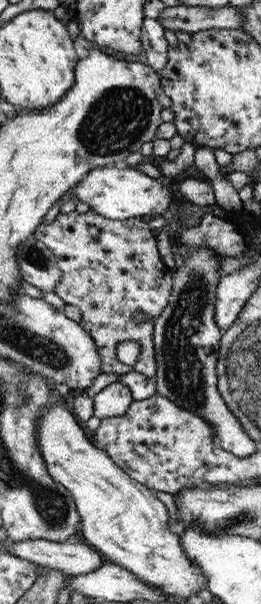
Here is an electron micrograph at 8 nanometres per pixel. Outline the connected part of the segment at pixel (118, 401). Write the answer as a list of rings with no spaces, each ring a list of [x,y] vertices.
[[[117,381],[103,388],[93,398],[93,402],[94,415],[97,418],[123,416],[134,402],[133,392],[130,387]]]

